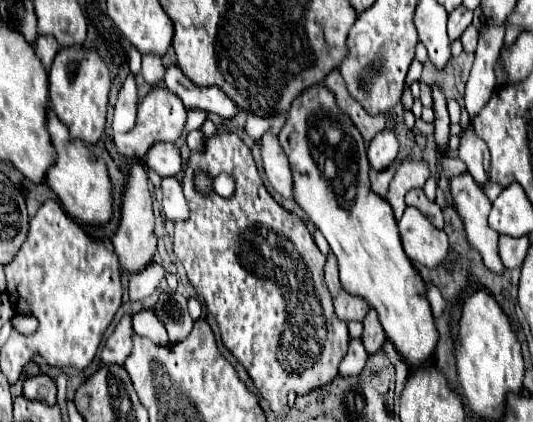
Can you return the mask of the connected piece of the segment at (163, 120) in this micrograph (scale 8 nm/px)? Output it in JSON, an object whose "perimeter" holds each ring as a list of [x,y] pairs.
{"perimeter":[[[155,87],[155,89],[149,91],[147,97],[141,101],[135,127],[133,127],[129,133],[121,133],[121,135],[115,139],[116,149],[121,155],[139,161],[139,159],[145,157],[145,153],[149,151],[149,147],[151,147],[153,143],[159,143],[159,141],[175,143],[175,141],[181,137],[181,133],[183,133],[185,119],[187,119],[187,111],[185,111],[181,99],[179,99],[177,95],[173,95],[171,91],[167,91],[167,89]]]}

